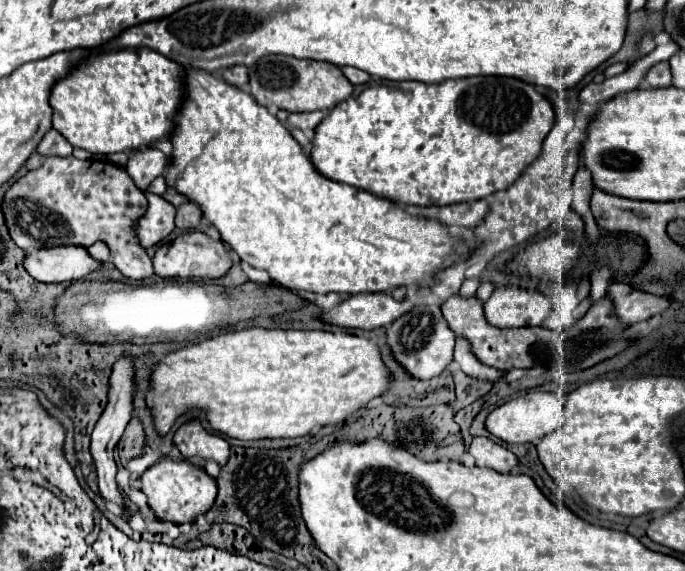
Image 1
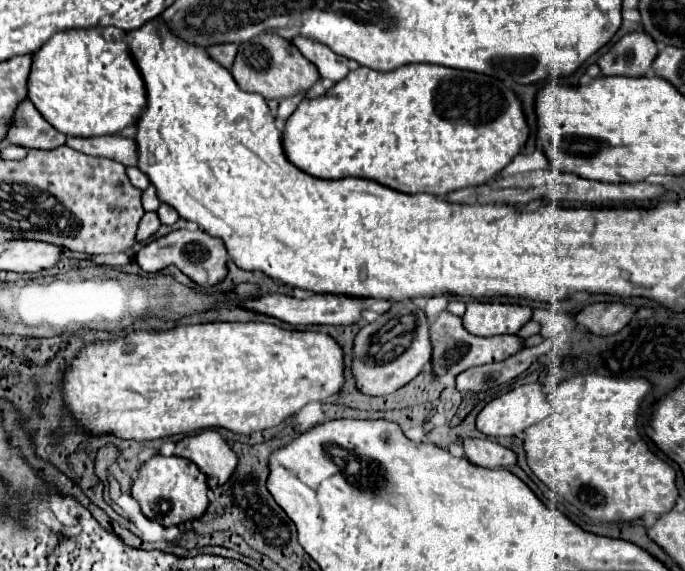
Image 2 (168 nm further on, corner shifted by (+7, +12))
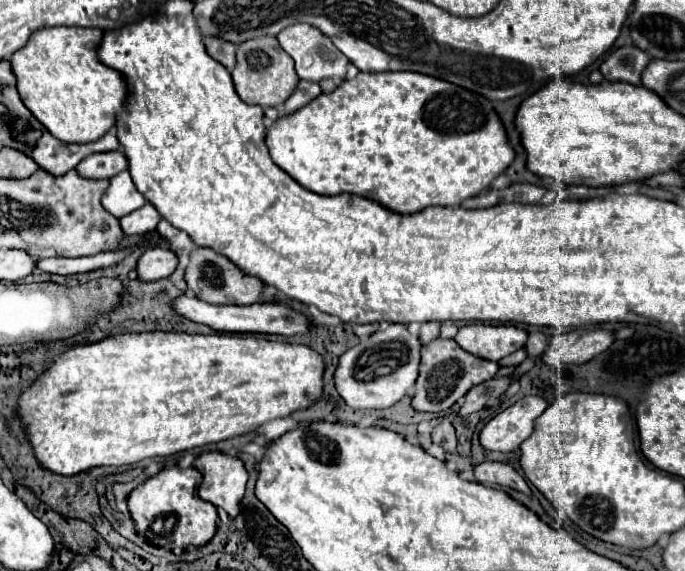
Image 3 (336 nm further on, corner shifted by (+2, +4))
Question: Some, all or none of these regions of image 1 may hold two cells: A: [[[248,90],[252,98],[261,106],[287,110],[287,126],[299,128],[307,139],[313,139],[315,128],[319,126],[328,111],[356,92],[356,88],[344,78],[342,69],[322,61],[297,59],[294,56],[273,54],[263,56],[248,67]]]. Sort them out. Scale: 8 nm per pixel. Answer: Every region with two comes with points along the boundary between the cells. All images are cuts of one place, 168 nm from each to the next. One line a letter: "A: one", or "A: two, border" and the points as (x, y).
A: two, border (326, 112), (316, 109), (296, 113)

